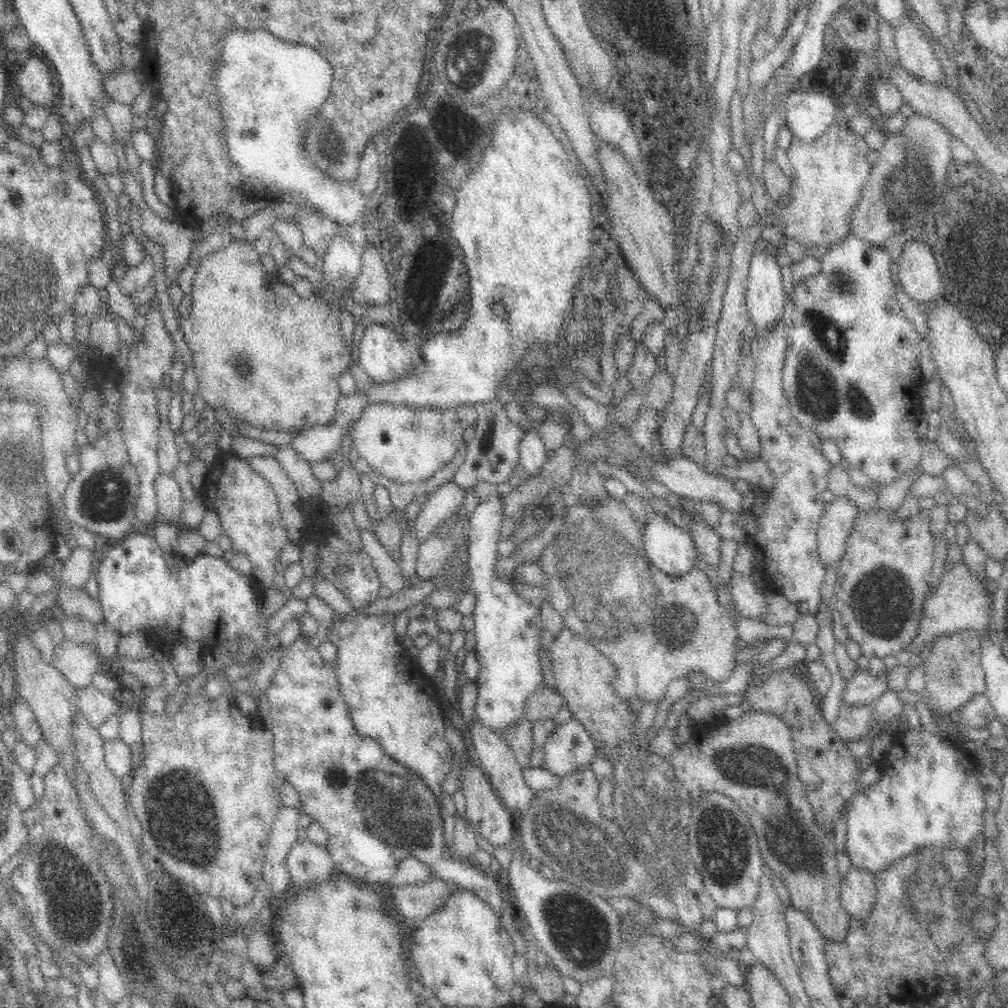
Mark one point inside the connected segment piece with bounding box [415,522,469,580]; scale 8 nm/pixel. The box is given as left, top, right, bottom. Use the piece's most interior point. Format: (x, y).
(435, 552)

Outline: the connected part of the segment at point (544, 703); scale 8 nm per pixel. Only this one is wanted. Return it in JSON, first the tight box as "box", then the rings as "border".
{"box":[524,682,565,722],"border":[[[540,682],[536,690],[524,700],[524,719],[530,722],[548,720],[558,714],[563,703],[565,700],[560,693]]]}

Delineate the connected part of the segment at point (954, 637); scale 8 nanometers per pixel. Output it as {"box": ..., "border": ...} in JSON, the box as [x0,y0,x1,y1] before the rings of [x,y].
{"box":[917,631,987,713],"border":[[[960,631],[940,636],[936,639],[923,662],[917,662],[922,665],[924,671],[924,688],[928,694],[930,710],[938,710],[943,713],[954,713],[962,708],[971,698],[978,695],[986,695],[987,684],[985,683],[985,674],[981,667],[981,638],[976,631]]]}

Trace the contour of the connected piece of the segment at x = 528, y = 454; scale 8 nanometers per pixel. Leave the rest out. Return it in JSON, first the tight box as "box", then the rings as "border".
{"box":[518,427,547,475],"border":[[[538,427],[526,428],[518,440],[519,465],[528,475],[536,475],[547,464],[546,449],[538,434]]]}

